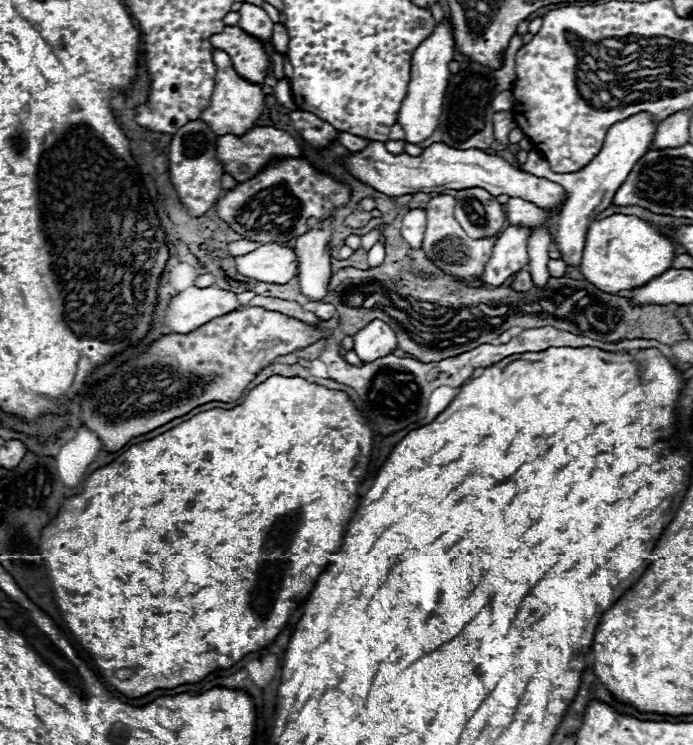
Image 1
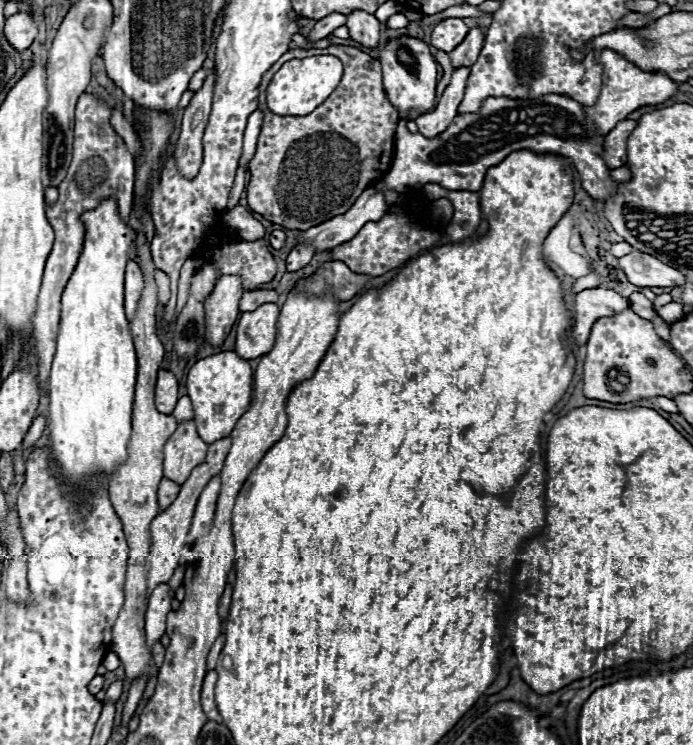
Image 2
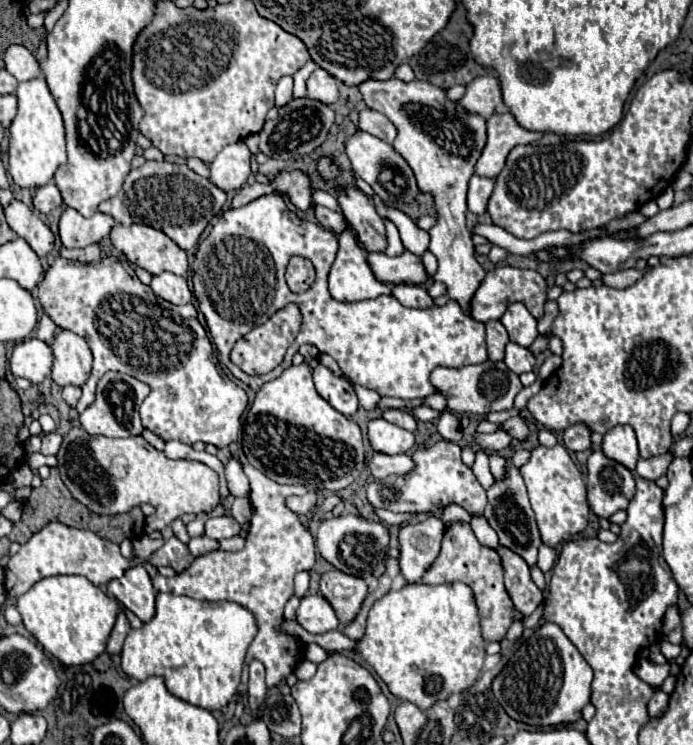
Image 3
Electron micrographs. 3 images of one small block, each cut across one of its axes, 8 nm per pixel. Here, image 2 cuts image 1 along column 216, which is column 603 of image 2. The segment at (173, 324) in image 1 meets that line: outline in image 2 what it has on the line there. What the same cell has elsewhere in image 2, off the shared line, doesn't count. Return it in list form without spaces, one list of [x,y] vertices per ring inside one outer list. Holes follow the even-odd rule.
[[[590,288],[584,292],[578,292],[572,306],[572,328],[570,336],[576,344],[586,344],[588,334],[592,330],[592,324],[598,318],[612,316],[616,312],[622,312],[628,308],[628,300],[622,298],[618,292],[608,288]]]

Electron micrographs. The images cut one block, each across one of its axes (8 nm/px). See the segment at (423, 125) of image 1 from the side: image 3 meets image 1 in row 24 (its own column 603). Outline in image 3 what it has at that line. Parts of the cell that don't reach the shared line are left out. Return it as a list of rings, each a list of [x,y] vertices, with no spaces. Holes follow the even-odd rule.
[[[614,426],[614,428],[610,428],[604,434],[604,440],[602,440],[602,452],[608,458],[624,464],[628,470],[634,472],[636,462],[640,458],[638,442],[634,438],[634,430],[630,426]]]

